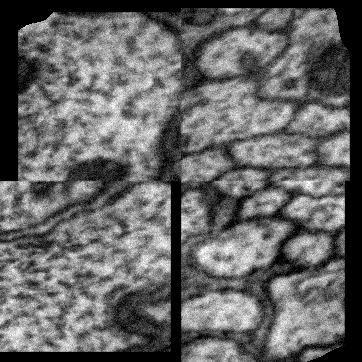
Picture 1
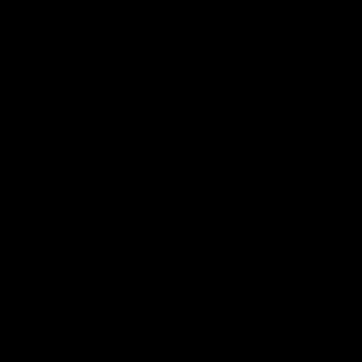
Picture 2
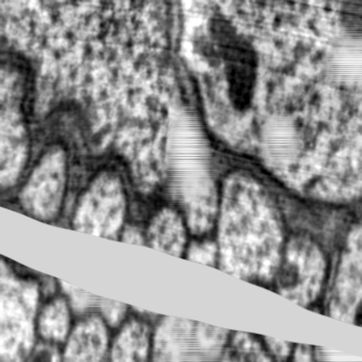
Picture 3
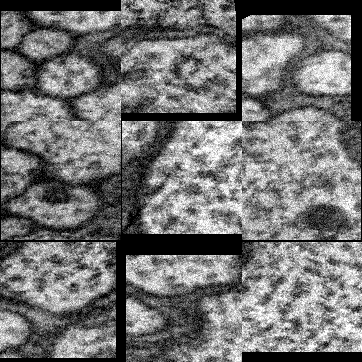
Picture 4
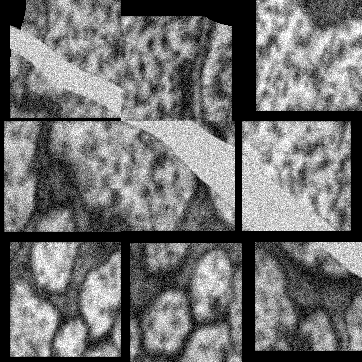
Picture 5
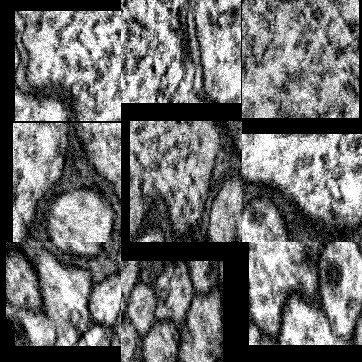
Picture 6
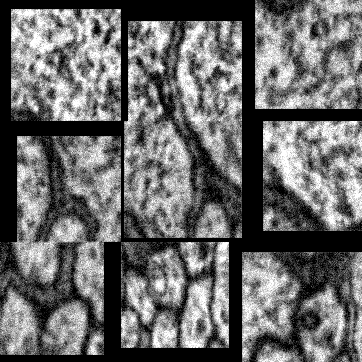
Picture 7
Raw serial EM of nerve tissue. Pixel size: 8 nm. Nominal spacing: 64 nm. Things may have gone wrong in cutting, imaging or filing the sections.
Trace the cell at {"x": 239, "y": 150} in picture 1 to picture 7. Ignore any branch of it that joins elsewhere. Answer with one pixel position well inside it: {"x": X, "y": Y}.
{"x": 196, "y": 326}

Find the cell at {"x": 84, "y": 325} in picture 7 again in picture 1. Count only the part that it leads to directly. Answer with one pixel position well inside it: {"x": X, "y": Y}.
{"x": 304, "y": 249}

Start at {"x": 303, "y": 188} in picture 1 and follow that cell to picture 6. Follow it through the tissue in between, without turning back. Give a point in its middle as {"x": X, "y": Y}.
{"x": 160, "y": 349}

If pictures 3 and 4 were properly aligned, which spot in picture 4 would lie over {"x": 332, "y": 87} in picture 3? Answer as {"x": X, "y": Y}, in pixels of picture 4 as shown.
{"x": 253, "y": 207}

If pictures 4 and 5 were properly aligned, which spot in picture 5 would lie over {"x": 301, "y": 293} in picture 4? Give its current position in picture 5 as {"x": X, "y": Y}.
{"x": 115, "y": 38}

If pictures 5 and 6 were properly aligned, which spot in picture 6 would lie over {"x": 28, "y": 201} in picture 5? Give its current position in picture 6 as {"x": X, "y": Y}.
{"x": 53, "y": 174}

